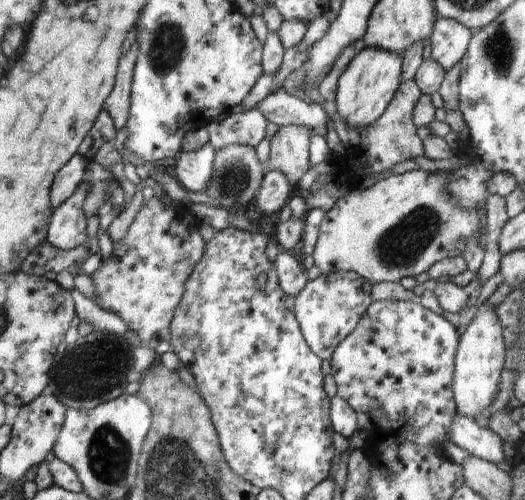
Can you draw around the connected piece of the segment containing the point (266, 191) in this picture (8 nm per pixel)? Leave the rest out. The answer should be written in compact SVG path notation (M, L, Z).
M266 169L261 187L254 199L255 208L260 215L271 216L289 204L293 193L291 184L279 170Z

